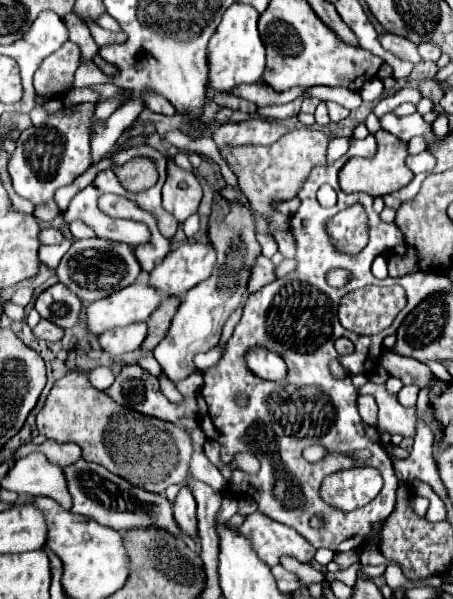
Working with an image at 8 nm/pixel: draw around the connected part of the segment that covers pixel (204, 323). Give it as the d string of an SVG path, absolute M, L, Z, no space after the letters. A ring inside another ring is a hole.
M217 195L213 199L213 209L209 215L209 229L207 229L209 245L217 253L213 273L207 281L201 281L199 285L195 285L193 289L189 289L189 293L181 297L181 305L171 321L169 333L163 337L163 341L153 351L161 369L167 373L167 377L173 383L187 378L195 371L193 357L197 353L205 353L219 343L225 321L243 303L243 295L247 293L247 281L251 277L251 269L257 257L261 255L261 245L255 237L257 225L253 219L253 211L237 201L229 201L229 213L221 215L219 203L221 203L221 197Z

